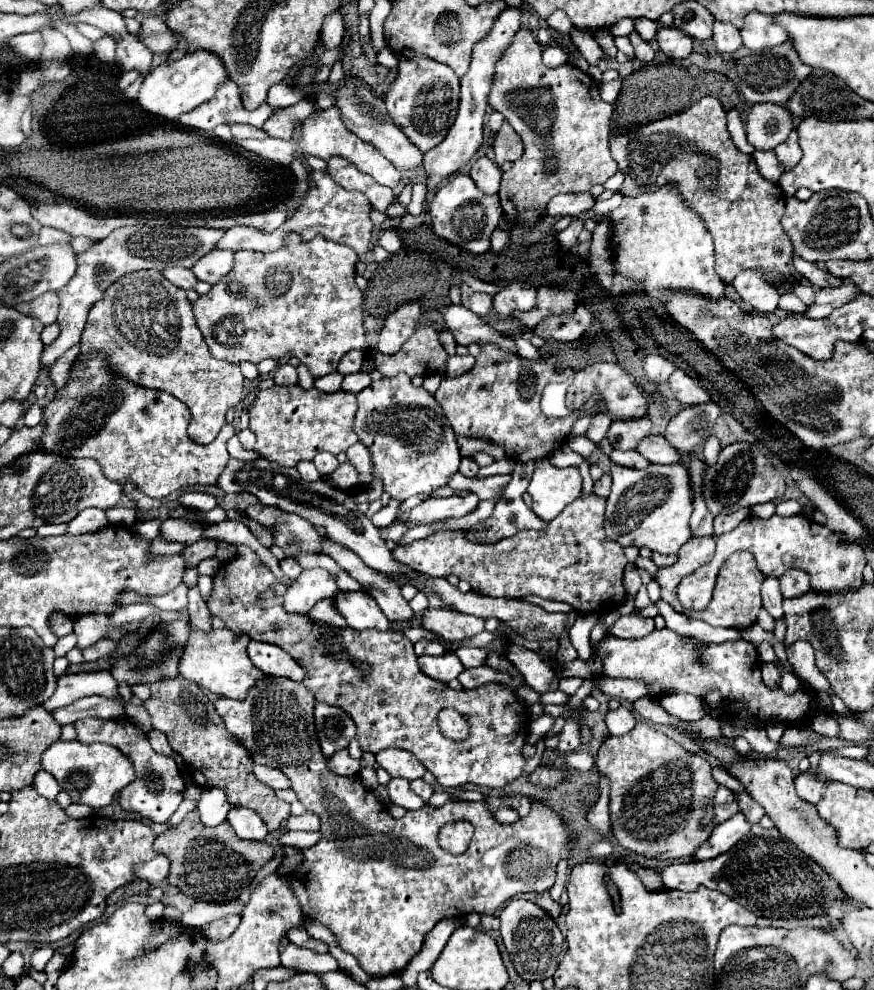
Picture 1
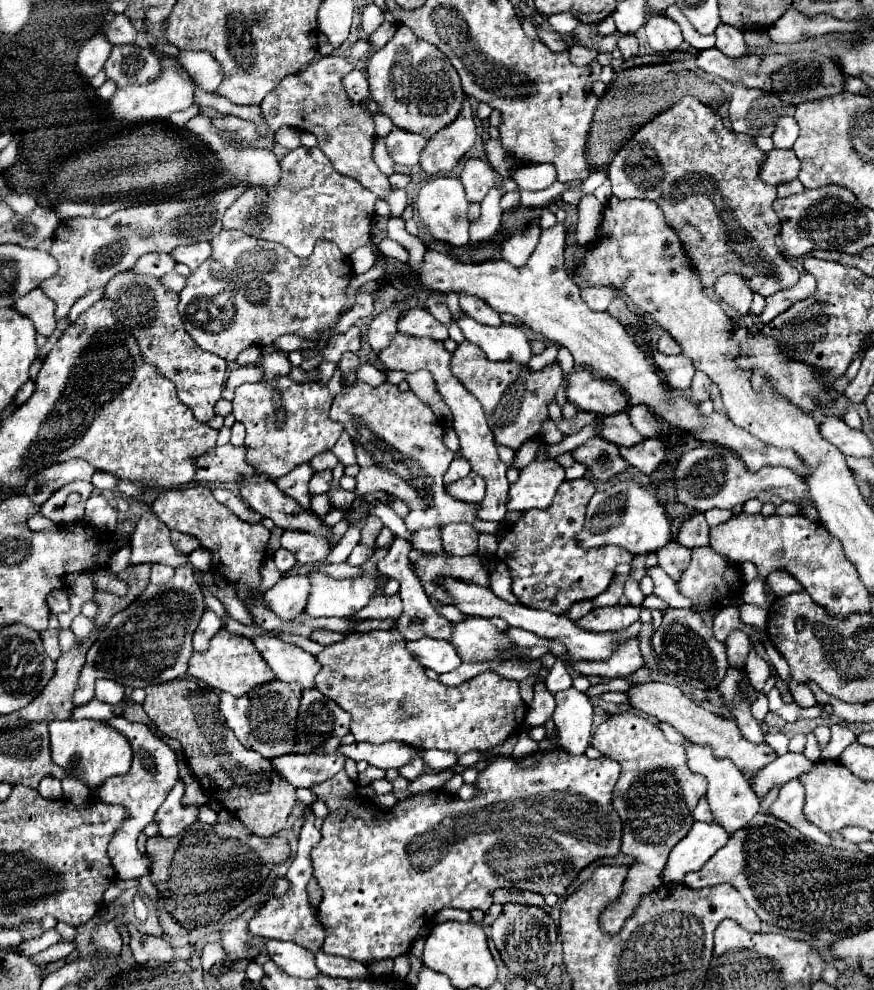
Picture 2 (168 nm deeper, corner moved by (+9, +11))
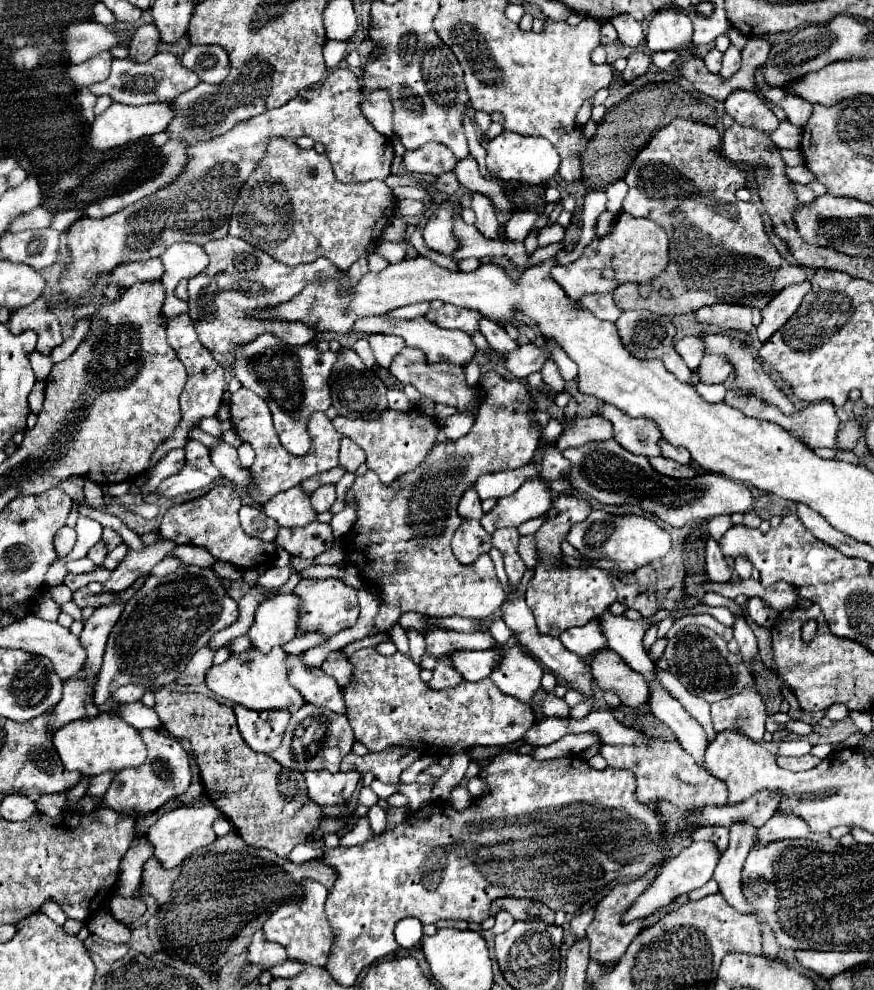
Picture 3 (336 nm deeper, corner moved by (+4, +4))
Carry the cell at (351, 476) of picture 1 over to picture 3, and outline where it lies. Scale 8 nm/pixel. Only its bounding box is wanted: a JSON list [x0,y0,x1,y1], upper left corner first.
[310,485,336,513]

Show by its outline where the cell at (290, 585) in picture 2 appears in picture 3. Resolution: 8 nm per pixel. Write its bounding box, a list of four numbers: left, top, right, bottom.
[248,595,298,653]

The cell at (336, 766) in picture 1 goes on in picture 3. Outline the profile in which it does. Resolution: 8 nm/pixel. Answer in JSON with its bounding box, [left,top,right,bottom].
[306,771,362,805]

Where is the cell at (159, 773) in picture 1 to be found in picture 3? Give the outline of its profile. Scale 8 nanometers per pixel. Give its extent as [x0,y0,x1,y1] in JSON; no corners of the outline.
[104,729,190,817]

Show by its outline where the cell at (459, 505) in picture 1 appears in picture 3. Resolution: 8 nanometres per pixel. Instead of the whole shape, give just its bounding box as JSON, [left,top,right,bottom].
[476,465,540,499]

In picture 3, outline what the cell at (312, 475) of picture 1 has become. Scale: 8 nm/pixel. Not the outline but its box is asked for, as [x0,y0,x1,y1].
[264,487,316,527]

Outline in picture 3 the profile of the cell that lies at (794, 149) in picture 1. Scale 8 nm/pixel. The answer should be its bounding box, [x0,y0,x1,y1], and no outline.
[770,121,802,149]

